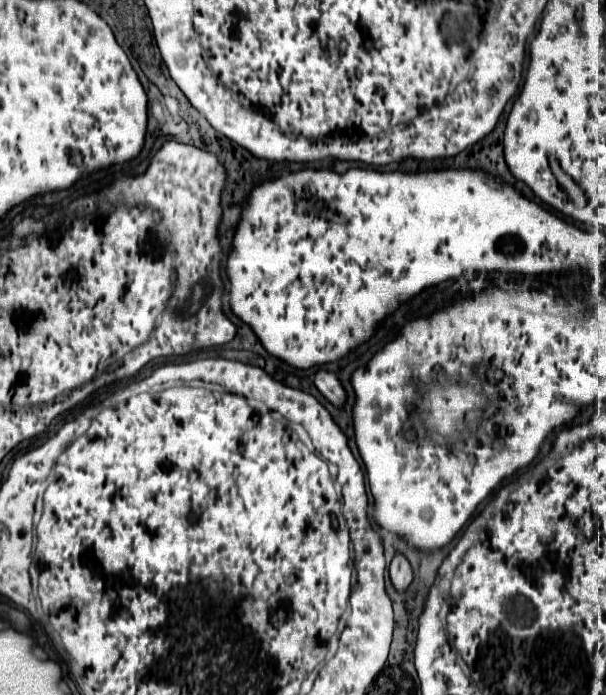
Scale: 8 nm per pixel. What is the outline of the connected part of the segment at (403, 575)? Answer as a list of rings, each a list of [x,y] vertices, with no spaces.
[[[397,553],[397,555],[393,557],[393,561],[391,561],[391,565],[389,565],[389,575],[391,575],[391,581],[395,583],[395,587],[397,587],[399,591],[403,591],[403,589],[411,583],[413,573],[411,573],[411,565],[409,565],[409,561],[407,561],[405,555]]]

